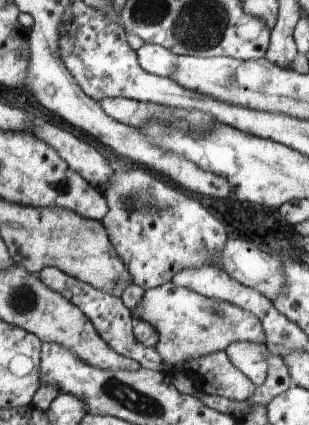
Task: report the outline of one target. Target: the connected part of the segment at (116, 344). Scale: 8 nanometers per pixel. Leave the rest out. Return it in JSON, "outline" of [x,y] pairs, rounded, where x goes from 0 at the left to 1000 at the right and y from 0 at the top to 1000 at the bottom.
{"outline":[[[146,628],[123,640],[120,649],[165,685],[191,689],[191,694],[210,699],[223,713],[236,713],[243,722],[262,727],[262,736],[294,755],[294,765],[301,765],[301,772],[314,779],[314,788],[346,807],[350,816],[366,821],[369,831],[437,849],[453,866],[508,875],[528,873],[528,849],[521,849],[515,831],[502,826],[502,816],[469,816],[469,812],[456,812],[456,807],[447,807],[443,798],[430,793],[434,758],[427,736],[401,718],[388,699],[359,696],[333,685],[317,685],[301,673],[282,671],[282,666],[236,656],[236,652],[210,647],[210,642],[197,642],[197,638],[188,638],[178,628]]]}

